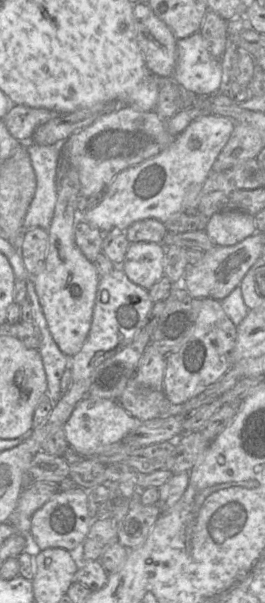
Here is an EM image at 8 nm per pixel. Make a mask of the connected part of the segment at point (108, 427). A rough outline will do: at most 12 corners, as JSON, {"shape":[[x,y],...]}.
{"shape":[[87,395],[63,430],[88,458],[138,423],[117,401]]}

